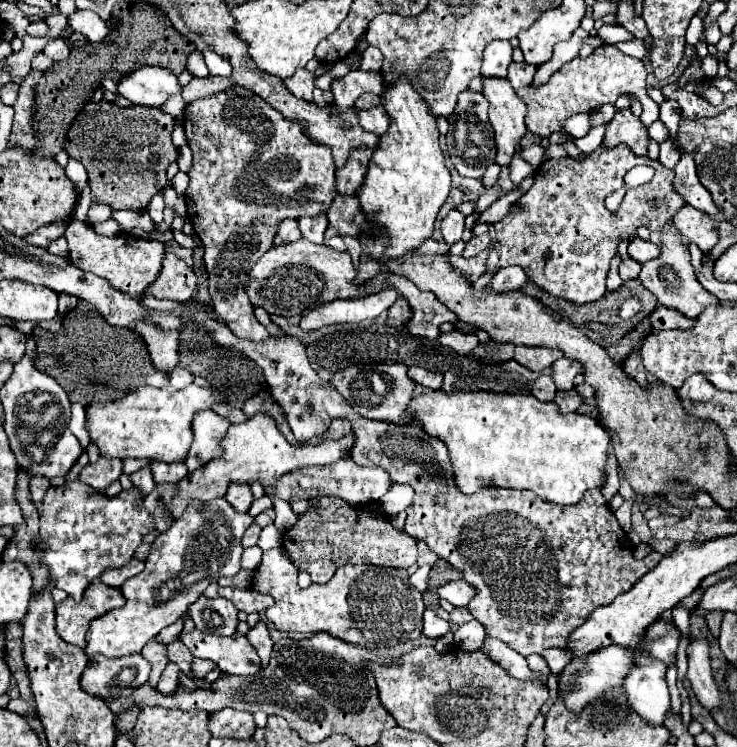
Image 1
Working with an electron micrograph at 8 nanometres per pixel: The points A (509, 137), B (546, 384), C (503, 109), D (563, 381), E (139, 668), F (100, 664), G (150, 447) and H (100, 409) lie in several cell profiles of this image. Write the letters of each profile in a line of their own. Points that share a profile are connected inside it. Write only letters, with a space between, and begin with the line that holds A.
A C
B
D
E F
G H

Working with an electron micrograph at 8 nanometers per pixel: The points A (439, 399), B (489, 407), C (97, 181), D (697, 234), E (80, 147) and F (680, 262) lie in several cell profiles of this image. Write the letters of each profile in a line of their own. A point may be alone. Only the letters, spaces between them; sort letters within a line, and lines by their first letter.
A B
C E
D
F

